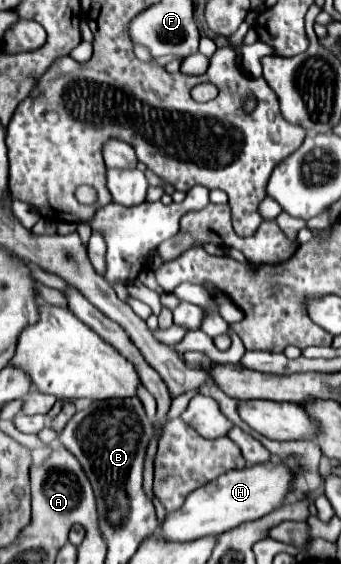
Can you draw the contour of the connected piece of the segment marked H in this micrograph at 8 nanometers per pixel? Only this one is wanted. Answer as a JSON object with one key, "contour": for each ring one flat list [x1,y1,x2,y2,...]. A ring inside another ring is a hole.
{"contour":[[267,461,243,469,231,469,211,483,191,491,177,511,167,513,161,523,159,537,163,541,187,543,201,537,219,537,241,523,261,519,283,503,291,489,291,477,291,467,283,461]]}

